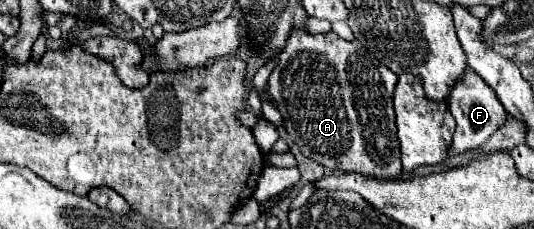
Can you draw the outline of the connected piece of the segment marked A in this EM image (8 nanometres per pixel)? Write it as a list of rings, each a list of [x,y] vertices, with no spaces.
[[[293,29],[285,49],[279,53],[279,63],[269,77],[269,95],[283,115],[287,135],[299,151],[313,161],[329,161],[333,171],[351,171],[375,179],[395,179],[401,175],[401,153],[397,143],[393,91],[397,75],[377,61],[357,41],[345,41],[337,33],[305,33]]]

